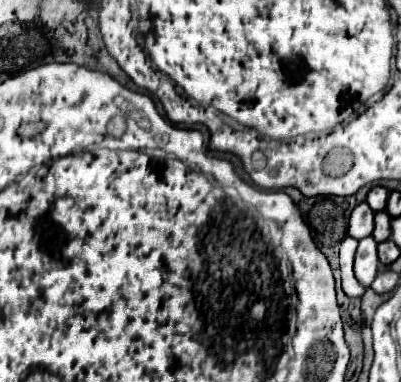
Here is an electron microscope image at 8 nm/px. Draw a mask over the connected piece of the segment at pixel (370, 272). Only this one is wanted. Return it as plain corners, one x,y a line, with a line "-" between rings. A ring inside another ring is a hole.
373,236
359,240
359,248
355,254
355,278
367,288
375,280
379,268
379,258
377,258
377,242

